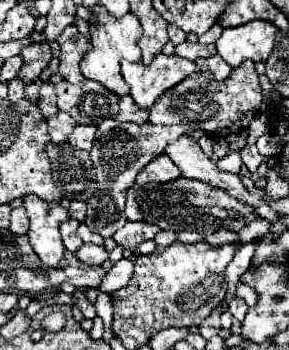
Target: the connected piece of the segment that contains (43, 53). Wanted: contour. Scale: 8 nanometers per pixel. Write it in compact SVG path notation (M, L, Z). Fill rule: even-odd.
M32 43L28 47L24 47L20 51L20 57L24 59L24 65L18 73L18 77L24 81L24 83L32 83L40 73L42 69L50 63L52 59L52 53L50 53L50 47L48 43Z

